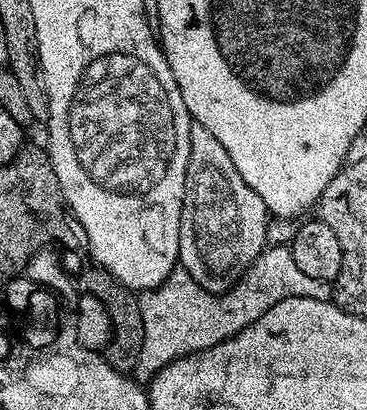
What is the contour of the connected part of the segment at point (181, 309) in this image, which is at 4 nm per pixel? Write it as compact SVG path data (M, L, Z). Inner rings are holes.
M274 244L263 250L246 270L246 273L224 294L208 292L196 284L184 268L176 268L154 290L141 295L140 305L143 316L144 340L140 348L137 369L146 376L159 374L170 362L178 358L187 358L189 354L198 354L212 348L248 328L272 304L289 298L315 298L321 302L331 297L331 283L312 280L292 260L289 245Z

